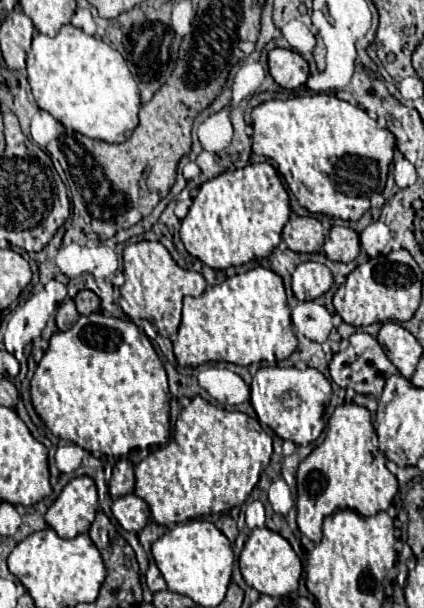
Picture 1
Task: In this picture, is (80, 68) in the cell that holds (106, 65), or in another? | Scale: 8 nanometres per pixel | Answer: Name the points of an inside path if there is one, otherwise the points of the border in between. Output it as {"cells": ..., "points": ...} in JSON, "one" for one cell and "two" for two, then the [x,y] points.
{"cells":"one","points":[[89,84]]}

